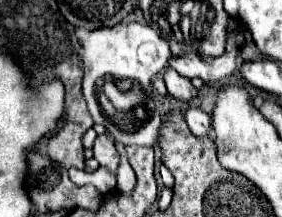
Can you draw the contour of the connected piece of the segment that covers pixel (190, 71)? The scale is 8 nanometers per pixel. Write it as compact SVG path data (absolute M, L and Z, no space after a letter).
M232 34L226 43L224 54L217 58L203 56L199 52L185 52L181 56L169 58L173 70L177 70L185 78L203 78L205 82L219 82L231 76L239 62L239 50L235 47L235 34Z

